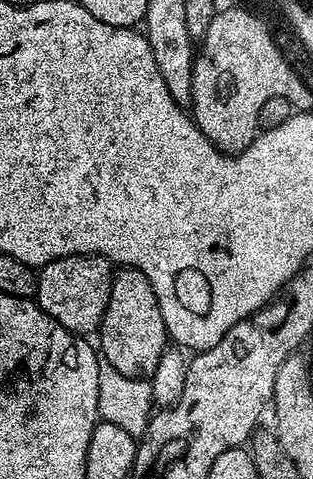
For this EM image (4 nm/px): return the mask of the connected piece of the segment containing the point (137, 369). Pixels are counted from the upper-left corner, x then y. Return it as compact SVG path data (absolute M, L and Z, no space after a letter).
M121 267L112 277L110 286L110 302L106 306L106 314L102 318L98 329L98 352L103 363L114 366L118 374L124 374L126 378L148 380L155 374L155 367L162 358L165 349L169 347L170 337L166 326L162 322L162 310L158 310L158 298L154 298L154 290L146 278L137 268Z

